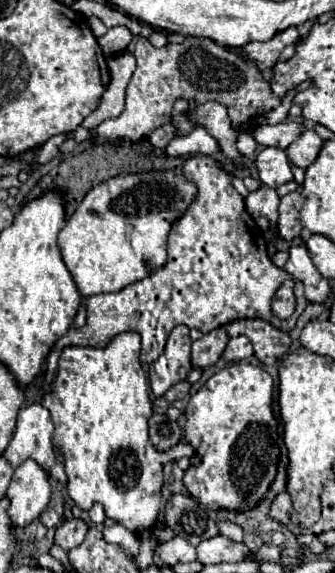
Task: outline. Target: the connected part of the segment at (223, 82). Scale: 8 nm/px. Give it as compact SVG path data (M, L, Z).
M186 36L182 44L166 44L164 48L154 48L146 38L140 38L134 56L136 70L126 88L126 108L118 118L96 126L100 142L116 140L120 136L136 142L152 134L172 116L172 104L176 98L192 100L196 104L216 100L228 106L232 126L236 128L250 118L270 112L282 102L276 94L272 94L270 82L264 80L256 62L216 44L210 38Z

